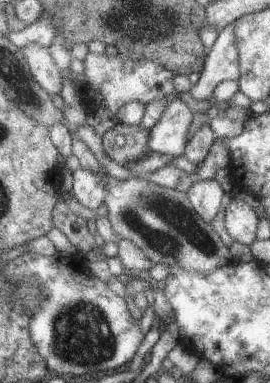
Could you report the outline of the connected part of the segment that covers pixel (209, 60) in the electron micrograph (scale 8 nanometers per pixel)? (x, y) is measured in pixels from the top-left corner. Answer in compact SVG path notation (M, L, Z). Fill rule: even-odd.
M232 22L217 32L215 42L206 51L200 77L187 92L196 101L209 100L218 83L224 80L236 81L238 78L239 63Z

